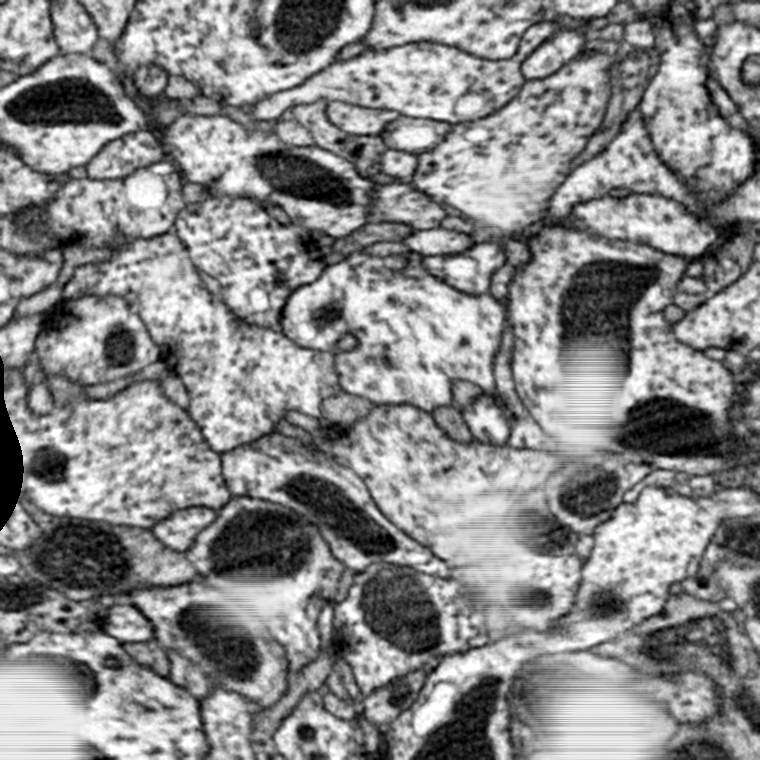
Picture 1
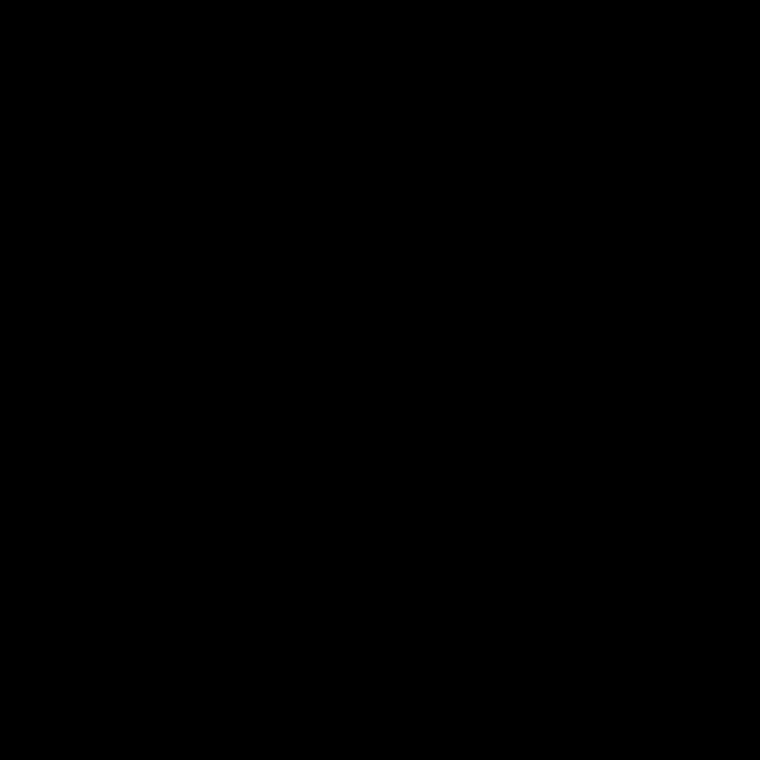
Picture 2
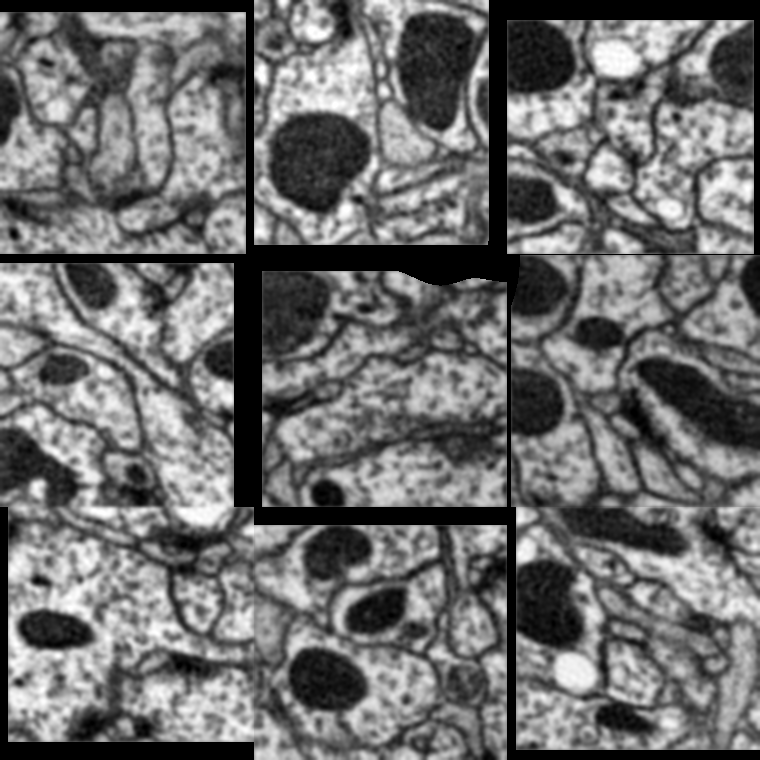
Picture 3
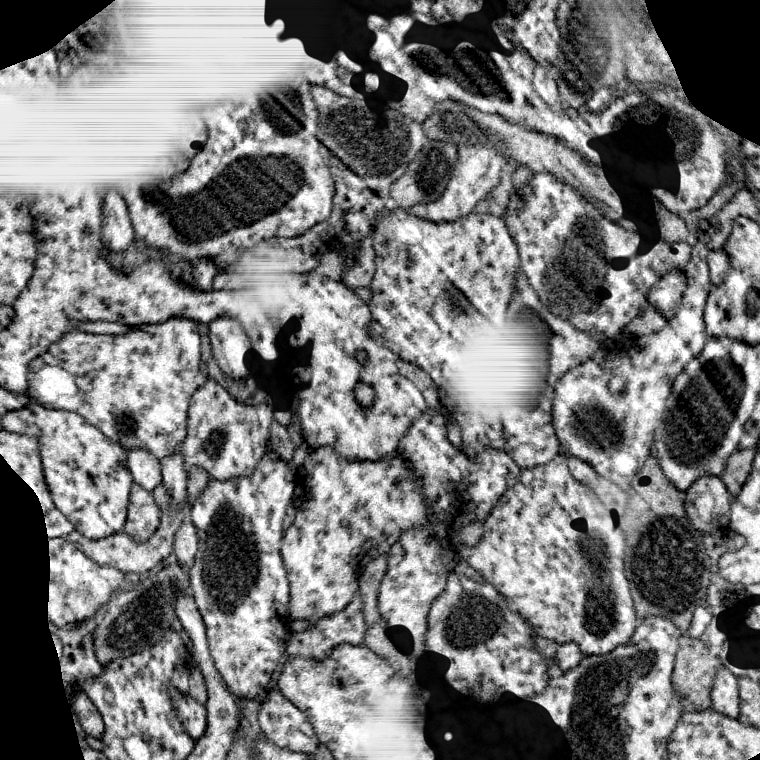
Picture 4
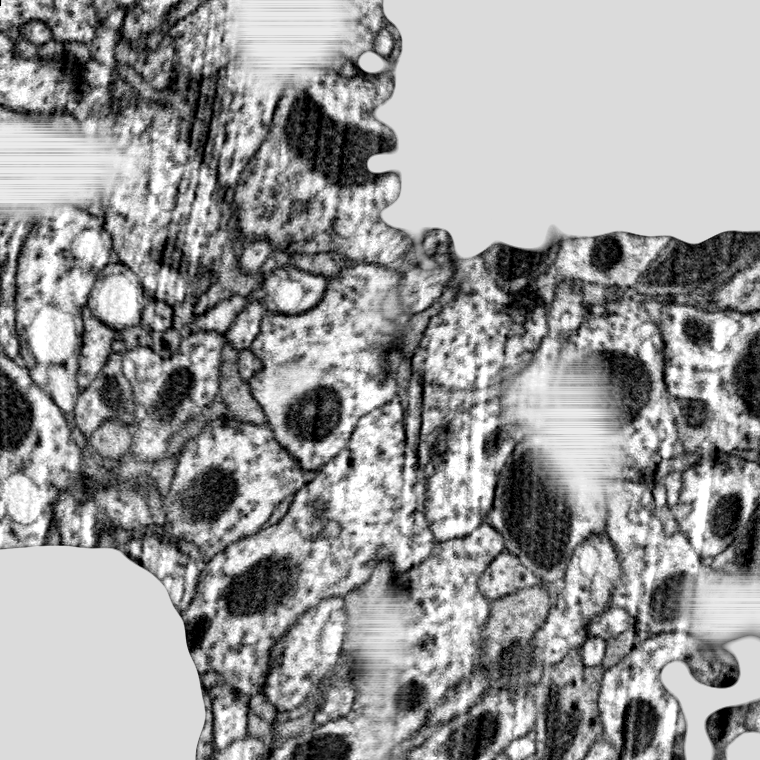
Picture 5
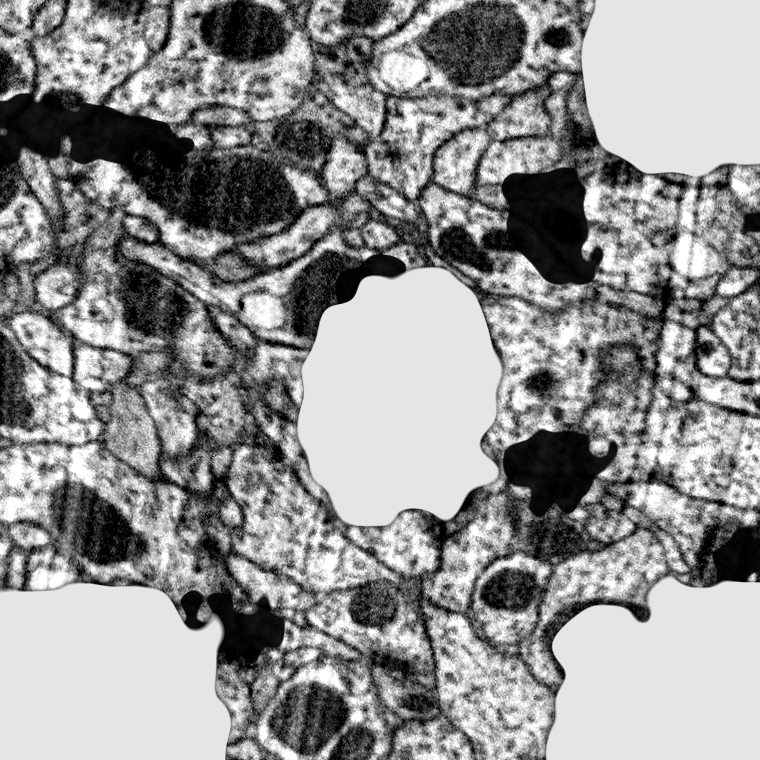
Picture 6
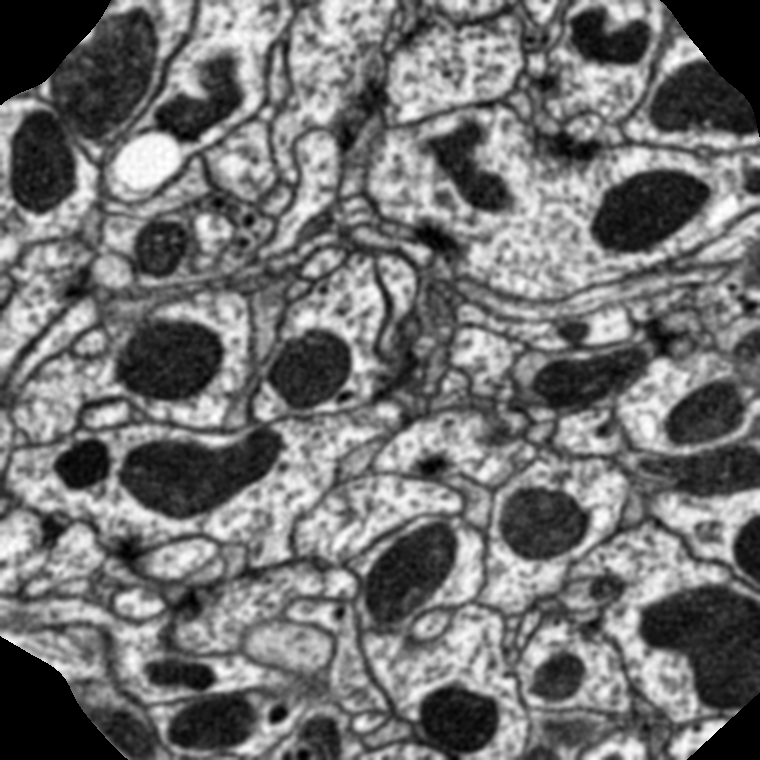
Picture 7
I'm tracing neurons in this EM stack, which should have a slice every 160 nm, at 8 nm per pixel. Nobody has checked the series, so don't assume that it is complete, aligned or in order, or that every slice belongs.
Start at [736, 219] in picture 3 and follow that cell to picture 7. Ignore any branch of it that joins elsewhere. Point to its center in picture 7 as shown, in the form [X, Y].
[279, 82]

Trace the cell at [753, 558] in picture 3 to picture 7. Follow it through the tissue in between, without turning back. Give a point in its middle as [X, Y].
[430, 625]

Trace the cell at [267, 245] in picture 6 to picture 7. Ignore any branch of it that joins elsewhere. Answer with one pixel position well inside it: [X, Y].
[321, 156]

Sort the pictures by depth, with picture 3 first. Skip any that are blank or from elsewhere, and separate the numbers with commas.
3, 6, 7, 5, 1, 4

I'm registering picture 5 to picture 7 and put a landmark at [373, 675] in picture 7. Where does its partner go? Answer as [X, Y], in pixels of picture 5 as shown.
[572, 608]

